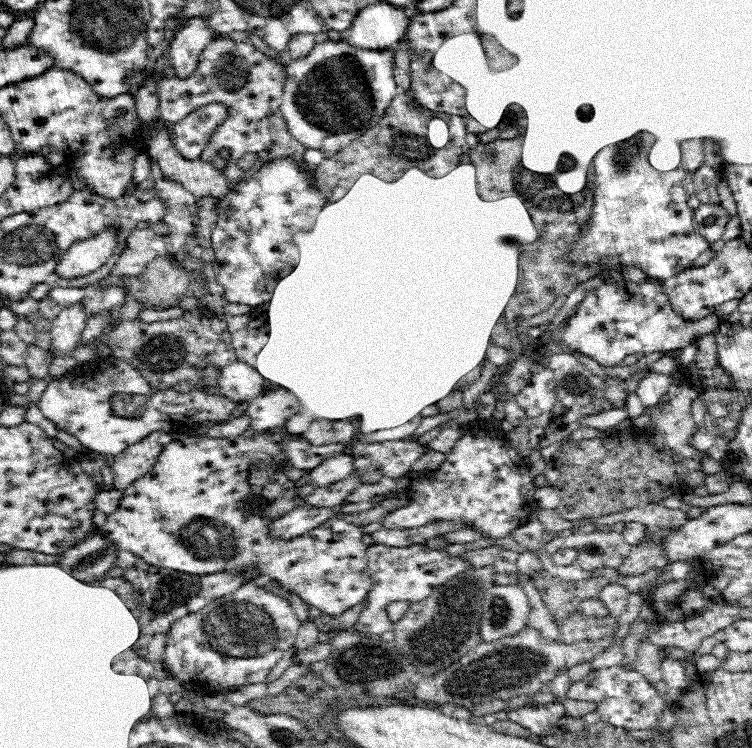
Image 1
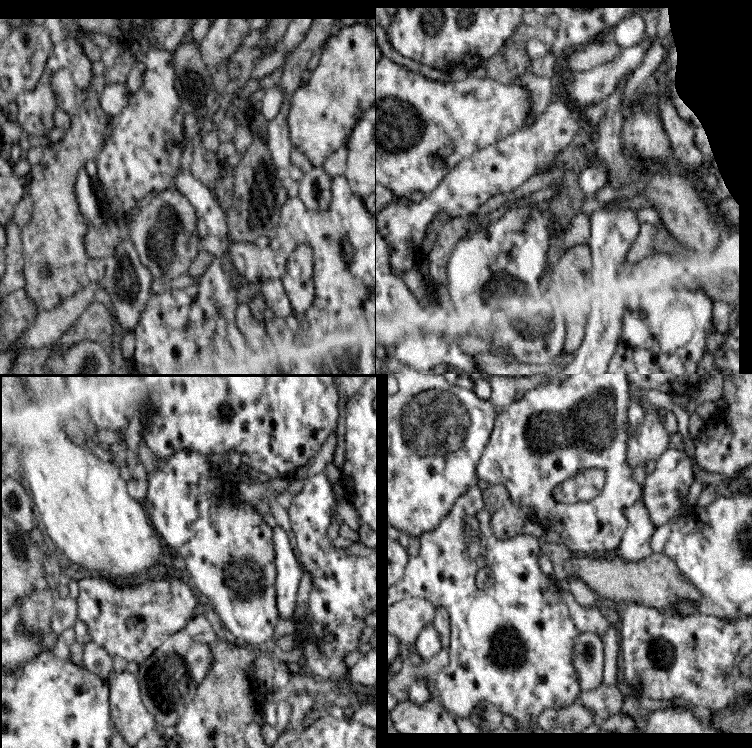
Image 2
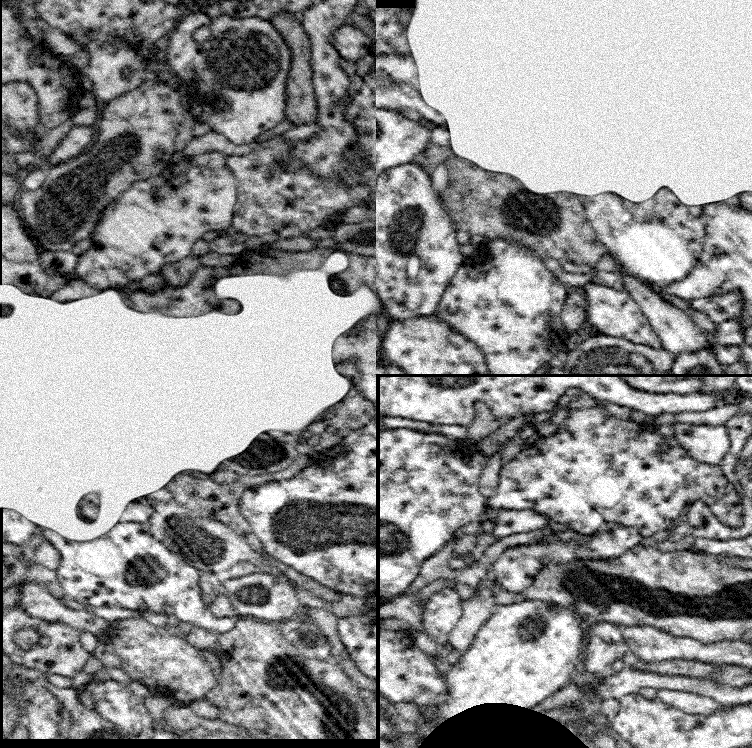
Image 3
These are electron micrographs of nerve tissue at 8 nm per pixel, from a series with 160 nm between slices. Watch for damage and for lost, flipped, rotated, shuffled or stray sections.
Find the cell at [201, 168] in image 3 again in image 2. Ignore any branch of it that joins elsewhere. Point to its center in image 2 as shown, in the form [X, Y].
[559, 429]

